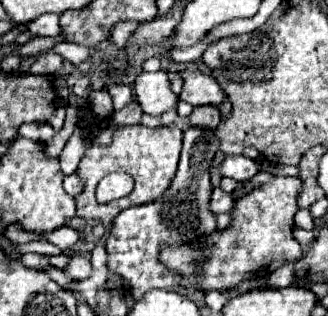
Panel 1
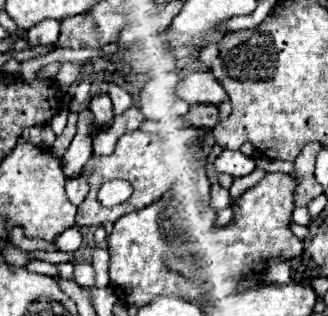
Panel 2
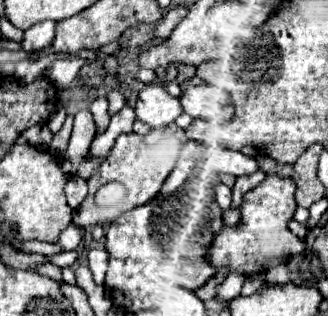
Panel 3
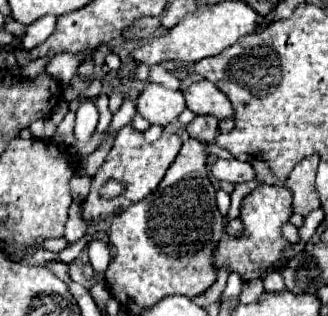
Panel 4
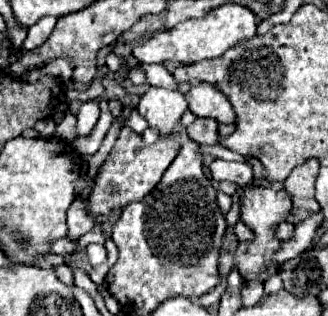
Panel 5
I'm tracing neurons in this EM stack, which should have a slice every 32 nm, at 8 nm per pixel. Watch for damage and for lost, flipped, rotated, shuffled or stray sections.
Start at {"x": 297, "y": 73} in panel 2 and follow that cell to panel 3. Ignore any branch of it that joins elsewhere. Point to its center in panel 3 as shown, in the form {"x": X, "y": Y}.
{"x": 294, "y": 80}

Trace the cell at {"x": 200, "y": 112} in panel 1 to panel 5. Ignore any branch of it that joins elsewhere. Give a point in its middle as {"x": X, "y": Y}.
{"x": 204, "y": 132}

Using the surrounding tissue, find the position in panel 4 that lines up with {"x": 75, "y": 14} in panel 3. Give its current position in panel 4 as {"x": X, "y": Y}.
{"x": 77, "y": 8}

